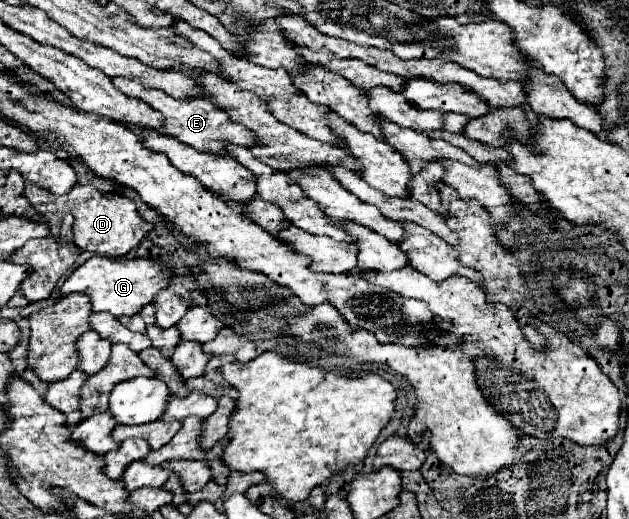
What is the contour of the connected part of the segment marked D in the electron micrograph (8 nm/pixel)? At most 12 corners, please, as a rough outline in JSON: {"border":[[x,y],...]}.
{"border":[[94,186],[56,198],[76,246],[126,256],[154,230],[136,204]]}

